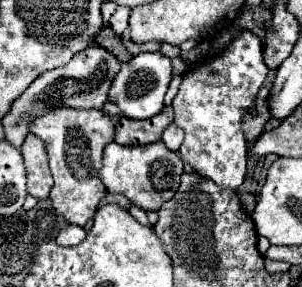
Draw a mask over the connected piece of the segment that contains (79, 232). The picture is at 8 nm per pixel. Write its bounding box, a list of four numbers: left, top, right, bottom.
[55,225,85,247]

